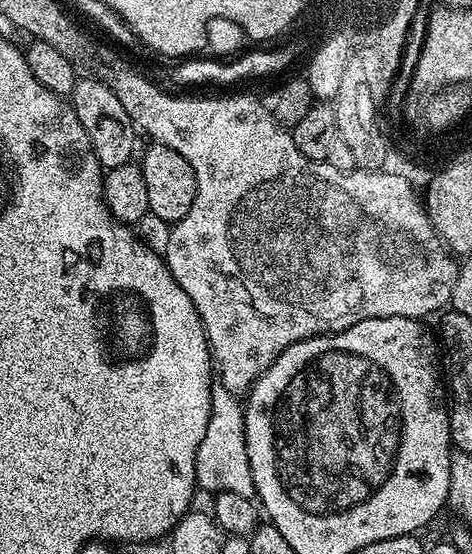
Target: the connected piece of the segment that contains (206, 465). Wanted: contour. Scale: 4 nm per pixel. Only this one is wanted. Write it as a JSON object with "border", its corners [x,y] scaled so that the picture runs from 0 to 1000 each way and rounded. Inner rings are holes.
{"border":[[[464,693],[453,695],[447,708],[447,751],[413,823],[413,859],[419,879],[430,884],[506,888],[506,895],[525,899],[536,899],[540,892],[532,838],[523,830],[515,726],[504,713],[481,708],[481,700]]]}

